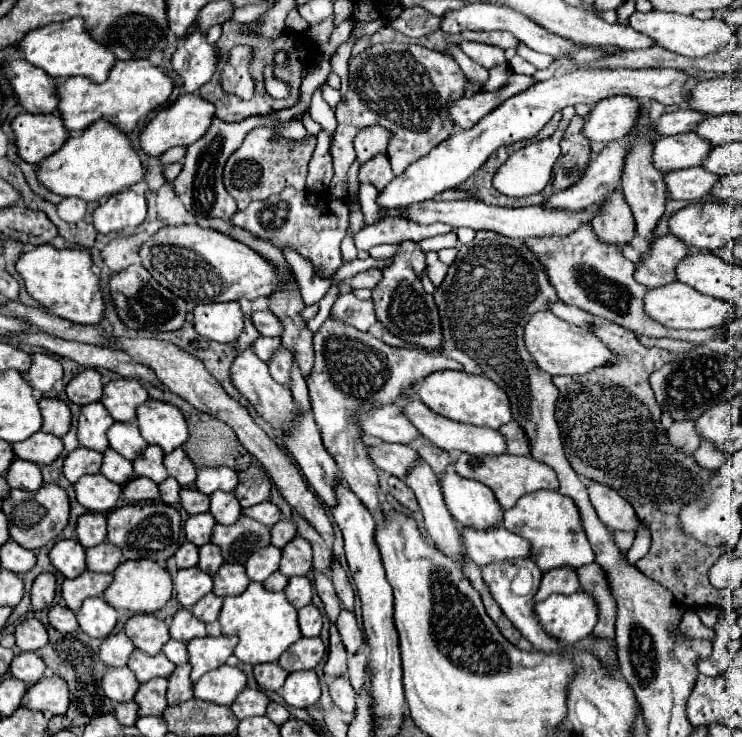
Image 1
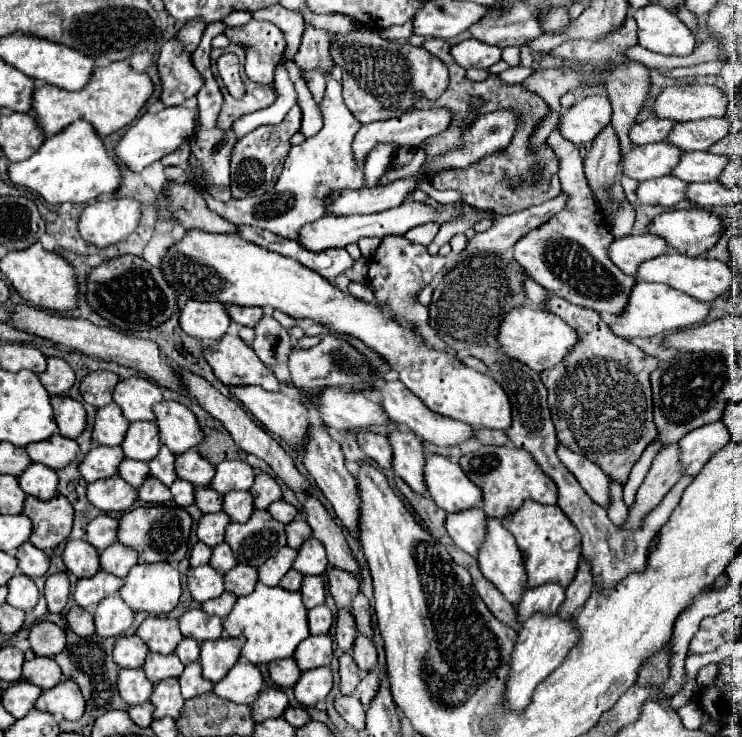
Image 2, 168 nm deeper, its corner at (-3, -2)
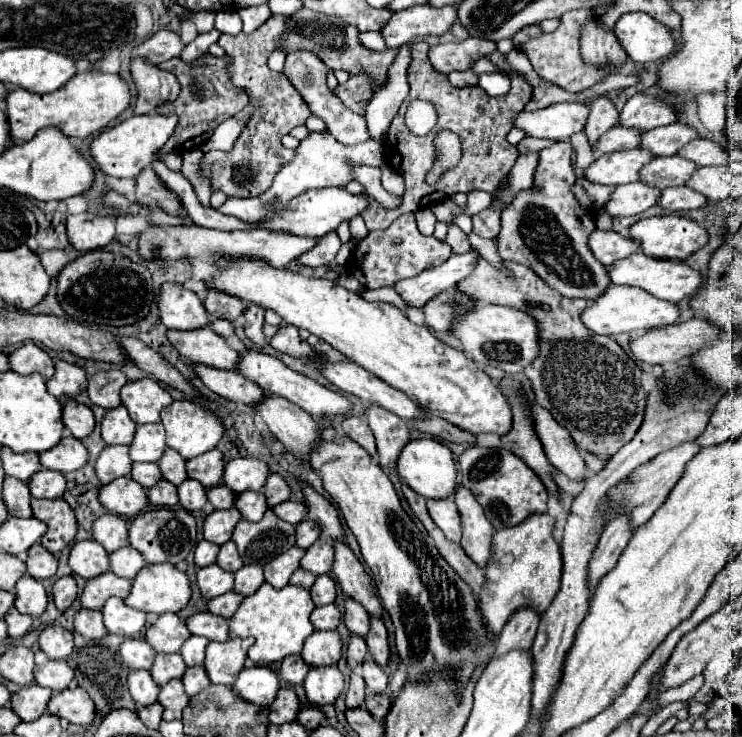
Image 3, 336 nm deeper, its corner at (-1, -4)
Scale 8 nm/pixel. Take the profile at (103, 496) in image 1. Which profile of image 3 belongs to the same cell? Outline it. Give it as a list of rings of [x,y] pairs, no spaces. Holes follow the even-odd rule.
[[[129,476],[115,478],[113,482],[101,486],[99,502],[113,514],[137,516],[147,506],[147,490]]]

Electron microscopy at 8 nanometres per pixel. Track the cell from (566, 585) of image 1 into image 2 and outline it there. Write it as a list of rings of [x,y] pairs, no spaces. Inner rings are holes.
[[[553,582],[537,586],[533,590],[527,590],[515,608],[517,620],[523,622],[529,616],[533,616],[535,612],[555,614],[559,610],[559,606],[563,604],[563,600],[565,600],[565,590]]]

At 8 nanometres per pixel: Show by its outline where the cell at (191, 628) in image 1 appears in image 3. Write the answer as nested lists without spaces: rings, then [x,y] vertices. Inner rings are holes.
[[[197,612],[191,618],[187,618],[187,628],[195,636],[205,636],[209,640],[225,642],[229,638],[227,632],[227,620],[221,616],[213,616],[211,612]]]

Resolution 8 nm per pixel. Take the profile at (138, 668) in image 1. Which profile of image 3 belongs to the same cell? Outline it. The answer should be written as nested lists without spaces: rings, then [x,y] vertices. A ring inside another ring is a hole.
[[[157,654],[151,674],[159,686],[165,686],[169,680],[181,678],[185,674],[185,668],[187,666],[179,654]]]

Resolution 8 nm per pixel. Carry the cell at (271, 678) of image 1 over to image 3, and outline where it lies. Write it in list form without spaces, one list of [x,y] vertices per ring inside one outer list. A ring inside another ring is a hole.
[[[297,654],[297,658],[285,658],[279,668],[279,676],[289,684],[301,684],[305,680],[307,672],[309,672],[309,666],[305,666],[305,662],[299,654]]]

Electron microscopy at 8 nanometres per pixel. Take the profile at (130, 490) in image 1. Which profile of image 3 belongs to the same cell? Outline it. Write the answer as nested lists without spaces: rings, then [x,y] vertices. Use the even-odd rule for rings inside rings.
[[[159,480],[153,488],[147,490],[147,496],[149,496],[149,504],[153,504],[153,506],[173,508],[179,504],[177,502],[177,488],[167,480]]]

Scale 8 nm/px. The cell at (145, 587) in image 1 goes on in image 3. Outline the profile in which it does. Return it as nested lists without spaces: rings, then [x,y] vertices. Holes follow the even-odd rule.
[[[147,564],[139,570],[139,574],[133,578],[131,592],[125,598],[125,604],[141,610],[141,612],[153,612],[153,614],[165,614],[165,610],[181,610],[191,598],[191,588],[185,572],[179,572],[173,564]]]

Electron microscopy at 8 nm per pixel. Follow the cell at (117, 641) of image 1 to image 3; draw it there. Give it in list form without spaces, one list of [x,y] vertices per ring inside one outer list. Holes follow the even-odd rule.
[[[127,638],[121,644],[119,654],[131,670],[149,670],[155,658],[155,650],[143,638]]]

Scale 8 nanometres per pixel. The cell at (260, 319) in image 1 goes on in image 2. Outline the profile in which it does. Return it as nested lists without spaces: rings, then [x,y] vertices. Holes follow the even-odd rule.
[[[223,304],[223,308],[227,310],[227,314],[231,316],[231,320],[233,322],[237,322],[237,324],[241,324],[241,326],[249,326],[249,328],[253,328],[257,322],[259,322],[259,318],[263,316],[263,310],[259,308],[259,306],[247,306],[247,308],[243,308],[243,306],[227,306],[227,304]]]

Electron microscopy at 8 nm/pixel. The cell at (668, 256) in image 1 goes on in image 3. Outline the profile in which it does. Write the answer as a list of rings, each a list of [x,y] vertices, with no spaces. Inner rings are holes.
[[[595,230],[589,236],[589,246],[591,246],[591,252],[595,254],[595,258],[605,266],[611,266],[615,260],[641,252],[641,244],[637,244],[633,238],[621,236],[613,230],[611,232]]]

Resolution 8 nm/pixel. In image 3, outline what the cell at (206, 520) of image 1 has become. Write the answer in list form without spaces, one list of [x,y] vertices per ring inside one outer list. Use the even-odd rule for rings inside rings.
[[[229,508],[229,510],[215,510],[211,512],[207,518],[205,518],[205,524],[203,524],[203,538],[221,546],[225,544],[231,534],[233,534],[233,528],[235,524],[241,520],[241,514],[237,514],[235,508]]]

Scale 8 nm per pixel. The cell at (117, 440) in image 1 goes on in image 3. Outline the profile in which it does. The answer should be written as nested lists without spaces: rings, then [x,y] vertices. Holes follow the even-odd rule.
[[[143,424],[135,430],[129,456],[135,462],[157,462],[165,448],[165,428],[161,424]]]

